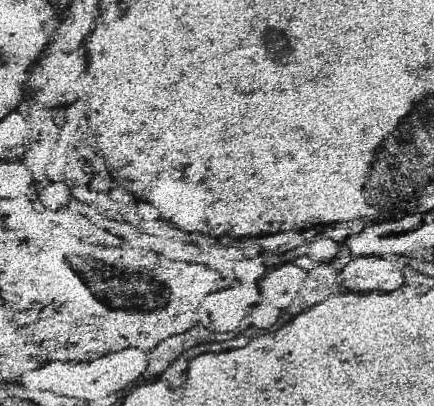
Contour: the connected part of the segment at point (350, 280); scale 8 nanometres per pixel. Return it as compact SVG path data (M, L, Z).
M358 257L342 271L344 285L352 291L394 291L404 283L392 257Z

